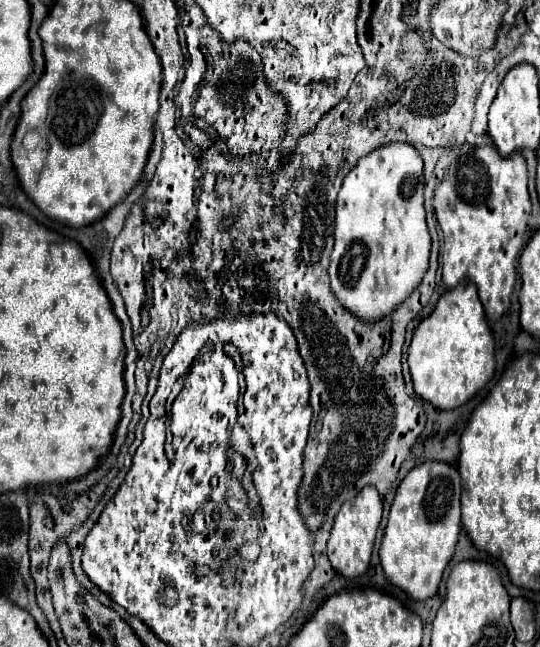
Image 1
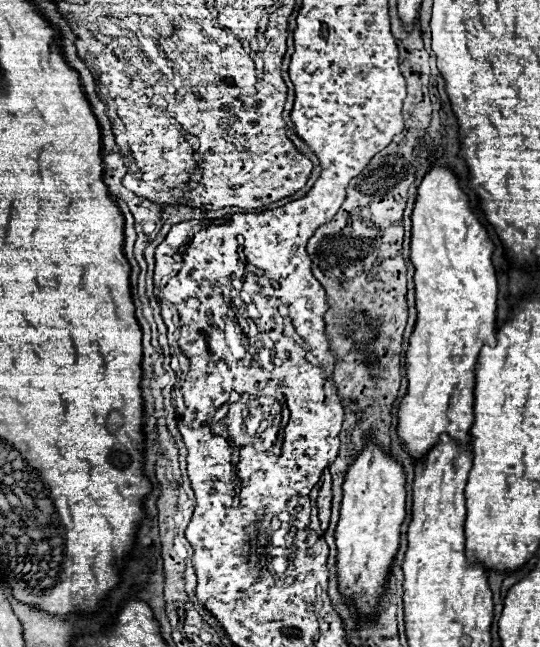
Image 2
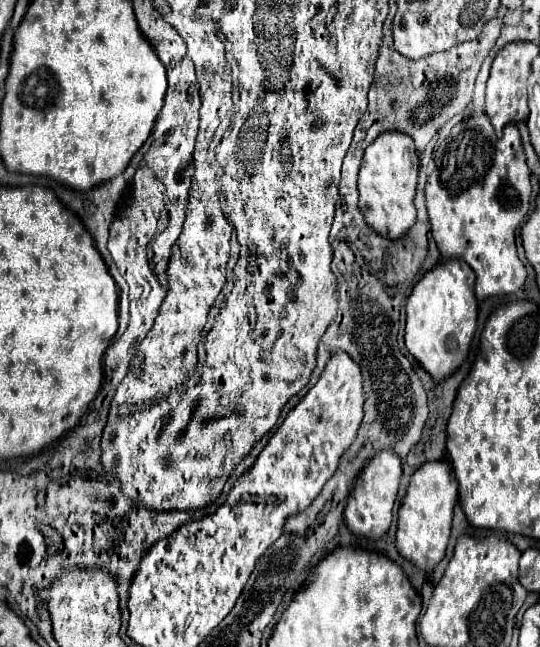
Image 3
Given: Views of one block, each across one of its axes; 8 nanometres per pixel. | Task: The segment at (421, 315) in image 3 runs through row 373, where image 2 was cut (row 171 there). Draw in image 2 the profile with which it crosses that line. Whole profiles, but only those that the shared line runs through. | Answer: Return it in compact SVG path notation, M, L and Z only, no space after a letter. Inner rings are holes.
M436 162L418 186L416 204L412 210L412 242L410 262L414 264L416 310L418 320L410 346L406 350L408 392L398 410L398 436L406 444L410 456L420 460L432 446L438 444L440 434L456 438L460 444L470 442L472 408L474 408L474 370L480 348L496 342L496 294L498 280L492 264L494 242L488 238L486 228L472 214L468 196L460 190L454 172Z

